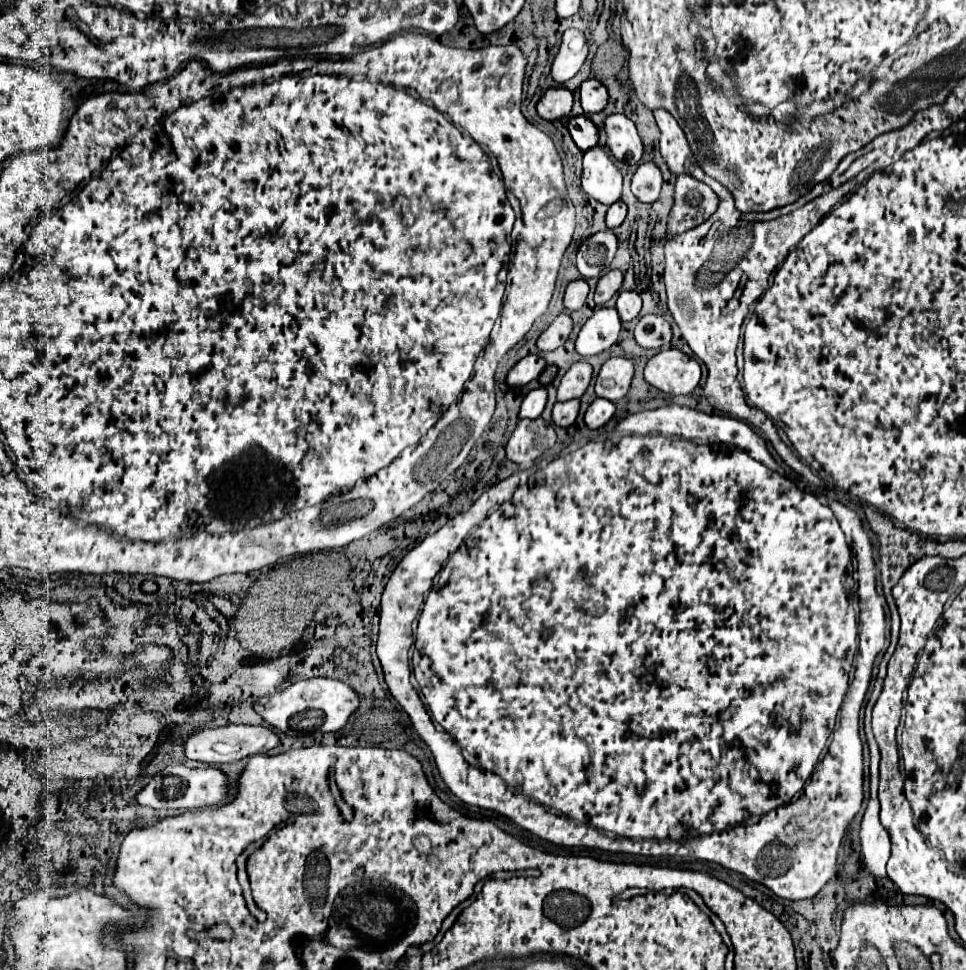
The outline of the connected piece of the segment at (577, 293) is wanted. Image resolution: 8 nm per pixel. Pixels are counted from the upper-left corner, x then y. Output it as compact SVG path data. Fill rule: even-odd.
M577 279L577 281L571 281L567 285L567 291L565 291L565 309L569 311L577 311L583 307L585 299L587 299L587 293L589 293L589 285L583 281L583 279Z

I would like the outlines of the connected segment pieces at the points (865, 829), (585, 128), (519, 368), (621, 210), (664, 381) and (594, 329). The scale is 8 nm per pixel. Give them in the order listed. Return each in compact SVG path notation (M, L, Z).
M873 791L861 821L861 831L859 831L859 841L861 841L861 853L863 853L863 863L867 871L873 877L887 877L885 873L885 861L889 859L889 835L879 823L879 799L877 793Z
M585 115L569 119L569 133L571 133L573 141L577 143L577 147L581 151L587 151L589 147L595 147L597 141L599 141L597 125L591 119L587 119Z
M527 355L523 357L507 375L507 383L511 387L523 387L529 381L537 379L541 375L541 371L547 367L545 359L541 359L539 355Z
M617 201L609 207L607 211L607 227L609 229L615 229L619 227L623 221L625 221L625 215L627 215L627 205L623 201Z
M663 349L645 365L645 381L667 395L689 395L700 379L699 363L679 349Z
M601 307L581 327L575 341L575 349L583 357L603 353L617 341L619 331L621 331L621 319L617 315L617 309Z

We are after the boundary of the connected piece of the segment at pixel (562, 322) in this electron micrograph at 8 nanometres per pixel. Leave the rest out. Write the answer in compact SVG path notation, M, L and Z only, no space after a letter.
M561 313L555 317L555 321L539 335L537 339L537 347L541 351L553 351L559 345L563 345L571 333L573 325L571 325L571 317L567 313Z

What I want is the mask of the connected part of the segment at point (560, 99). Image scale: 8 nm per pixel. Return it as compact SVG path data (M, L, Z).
M553 87L553 89L547 89L543 93L543 97L539 99L537 113L543 119L555 121L555 119L561 119L561 117L569 115L571 105L573 105L573 93L565 87Z

